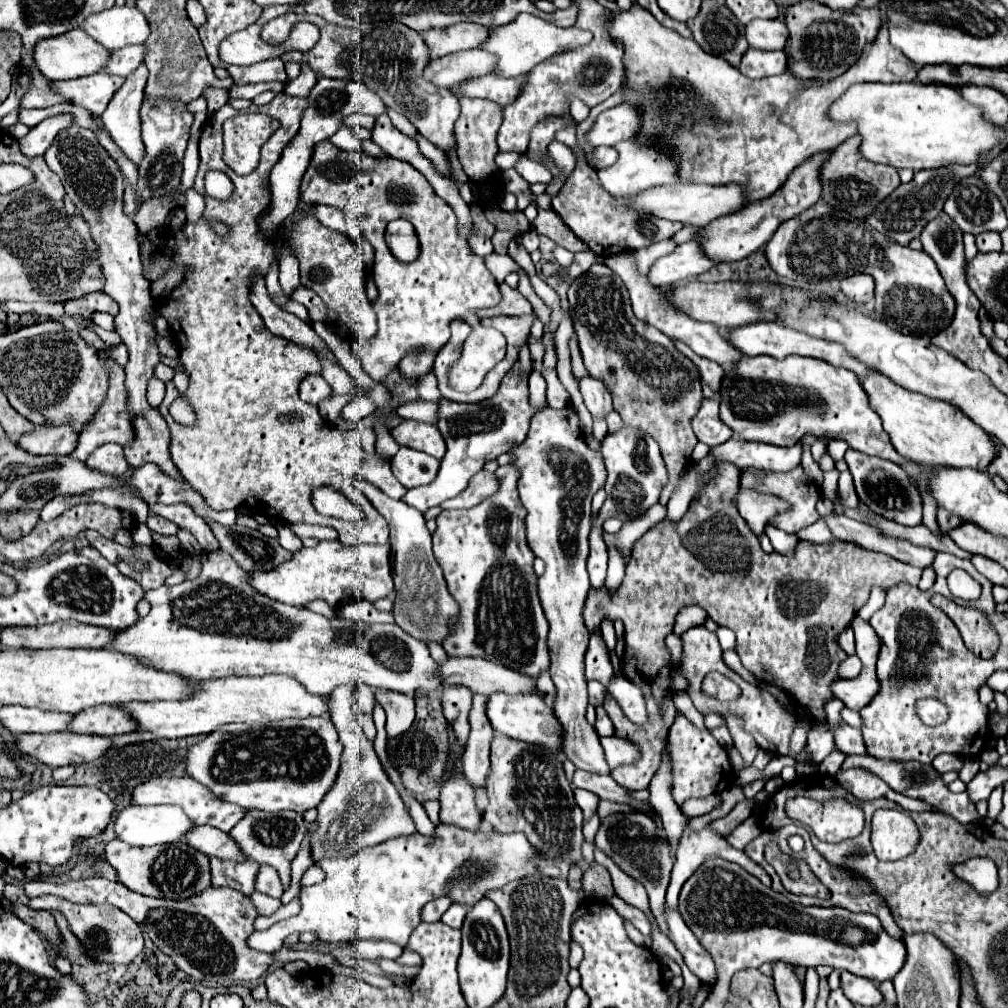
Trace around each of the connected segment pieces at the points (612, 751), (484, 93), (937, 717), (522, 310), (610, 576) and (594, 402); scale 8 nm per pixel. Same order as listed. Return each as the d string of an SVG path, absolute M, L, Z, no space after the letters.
M601 737L601 745L609 763L609 769L617 769L623 763L635 763L641 757L639 745L631 743L629 739L619 739L619 737Z
M485 75L479 79L471 79L465 85L465 95L485 97L485 99L493 99L499 105L509 105L519 95L523 83L525 83L525 75L519 75L519 77Z
M931 697L925 701L917 701L917 715L925 725L931 725L931 727L945 723L949 717L947 707L939 699L931 699Z
M501 283L503 285L503 303L499 303L499 307L493 307L493 309L481 309L477 311L479 317L493 317L493 315L529 315L533 313L531 309L531 303L515 289L511 289L507 283Z
M615 547L608 548L608 569L607 569L607 581L605 581L605 589L609 593L617 591L621 581L623 581L625 575L625 563L621 553Z
M587 377L587 379L581 379L579 387L581 387L581 395L583 395L583 401L585 401L585 407L589 409L591 417L593 417L595 421L605 419L607 413L613 411L611 395L609 395L609 391L603 387L603 383L599 383L599 381L593 379L593 377Z

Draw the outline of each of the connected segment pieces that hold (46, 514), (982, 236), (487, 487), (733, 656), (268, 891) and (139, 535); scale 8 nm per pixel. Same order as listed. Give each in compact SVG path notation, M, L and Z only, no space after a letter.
M57 495L55 499L51 499L51 503L47 503L43 509L41 509L41 519L43 521L51 521L55 517L59 517L61 513L69 511L71 507L75 507L77 503L81 501L89 501L89 499L81 499L77 495Z
M979 233L975 237L975 243L977 243L977 249L981 253L987 253L987 251L1001 251L1001 237L997 233Z
M481 469L479 473L475 473L471 479L469 479L469 485L467 489L463 489L457 497L453 499L447 499L441 507L443 509L469 509L469 507L475 507L477 503L481 503L487 495L493 495L497 491L497 479L493 473Z
M729 649L729 651L723 651L723 661L725 661L725 665L729 667L729 669L733 669L733 671L737 671L743 679L747 679L747 681L751 681L751 683L755 683L755 677L741 665L741 659L739 659L739 655L737 655L737 651L735 649Z
M261 865L259 875L257 875L255 889L257 889L259 893L269 895L269 897L281 897L281 895L283 895L279 875L277 875L277 871L275 871L273 867L269 867L269 865Z
M137 525L135 533L133 533L133 541L139 543L139 545L147 545L151 547L153 545L153 539L151 539L151 531L147 525Z

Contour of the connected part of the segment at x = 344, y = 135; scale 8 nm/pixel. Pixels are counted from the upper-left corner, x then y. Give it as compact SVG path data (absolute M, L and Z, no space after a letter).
M339 127L335 135L331 135L329 139L335 147L339 149L345 149L345 151L361 151L361 143L359 139L355 137L355 133L349 129L349 127Z

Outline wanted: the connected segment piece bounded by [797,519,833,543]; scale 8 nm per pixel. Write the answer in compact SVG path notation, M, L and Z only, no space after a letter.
M819 519L819 521L815 521L813 525L801 529L801 531L797 533L797 537L799 537L799 539L809 539L809 541L815 541L815 543L825 543L825 541L831 541L831 539L833 539L833 535L831 535L831 531L827 531L823 519Z

